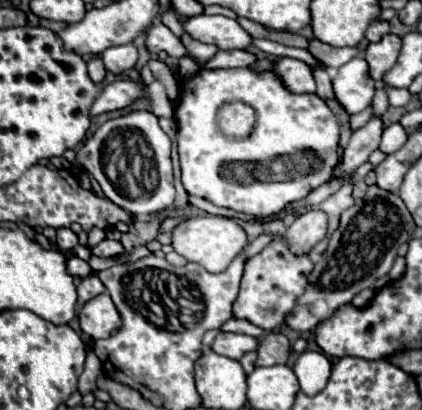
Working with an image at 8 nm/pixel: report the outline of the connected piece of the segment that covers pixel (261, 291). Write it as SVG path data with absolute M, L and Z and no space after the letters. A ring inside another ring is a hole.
M273 240L259 254L251 256L245 264L241 288L233 302L233 316L249 320L263 330L277 330L285 324L285 318L293 314L297 298L307 288L307 276L313 272L313 260L309 254L293 254L285 240Z

